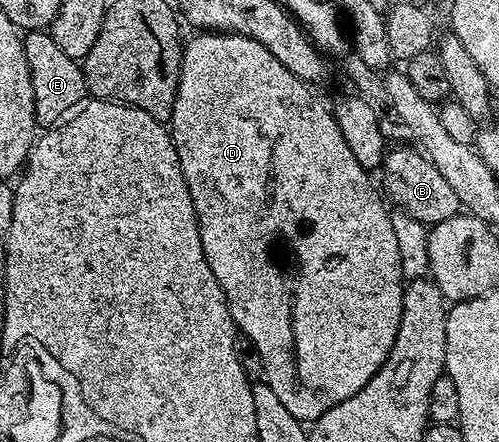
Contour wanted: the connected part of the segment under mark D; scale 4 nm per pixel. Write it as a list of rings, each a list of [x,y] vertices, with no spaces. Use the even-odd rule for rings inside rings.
[[[199,32],[194,36],[196,38],[191,43],[188,41],[183,47],[183,66],[179,70],[177,96],[175,97],[175,107],[171,113],[169,133],[177,148],[177,160],[181,160],[181,172],[185,176],[185,184],[189,188],[191,199],[193,200],[193,208],[195,209],[197,224],[201,232],[201,248],[205,252],[205,260],[209,264],[209,268],[213,268],[213,276],[217,276],[217,284],[221,284],[221,288],[225,292],[227,307],[231,313],[232,320],[235,321],[236,327],[238,327],[242,334],[249,336],[249,340],[253,340],[253,344],[257,344],[257,352],[261,352],[263,378],[266,384],[273,390],[274,395],[281,400],[281,403],[285,404],[285,409],[290,415],[294,416],[302,424],[310,424],[316,422],[325,412],[329,412],[329,408],[333,408],[337,404],[349,400],[349,396],[361,392],[361,388],[365,388],[365,384],[369,384],[369,380],[373,380],[373,376],[381,368],[381,364],[385,364],[385,360],[397,340],[397,328],[401,324],[401,316],[403,315],[405,279],[402,274],[401,255],[397,248],[396,233],[393,232],[393,224],[391,223],[392,211],[390,209],[387,210],[388,203],[385,201],[384,195],[377,189],[377,186],[377,191],[375,191],[375,186],[371,183],[372,175],[357,162],[356,157],[353,156],[352,149],[346,144],[345,136],[342,135],[332,107],[330,105],[327,107],[311,91],[314,89],[308,83],[302,82],[297,76],[288,74],[285,64],[281,64],[281,60],[277,60],[277,56],[273,56],[273,52],[269,52],[269,48],[265,48],[265,44],[257,44],[257,40],[246,38],[240,34]]]

